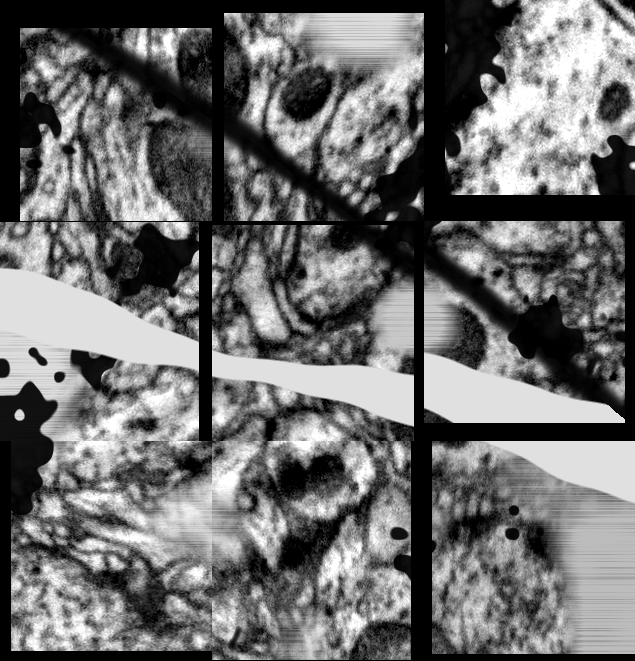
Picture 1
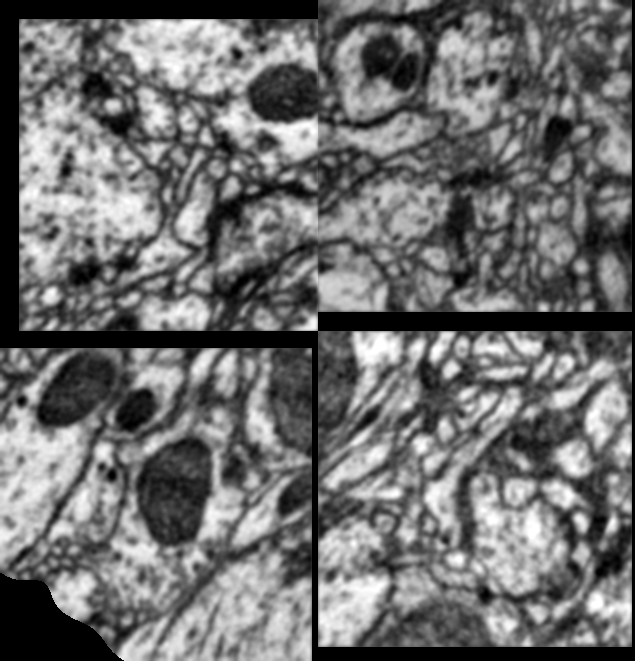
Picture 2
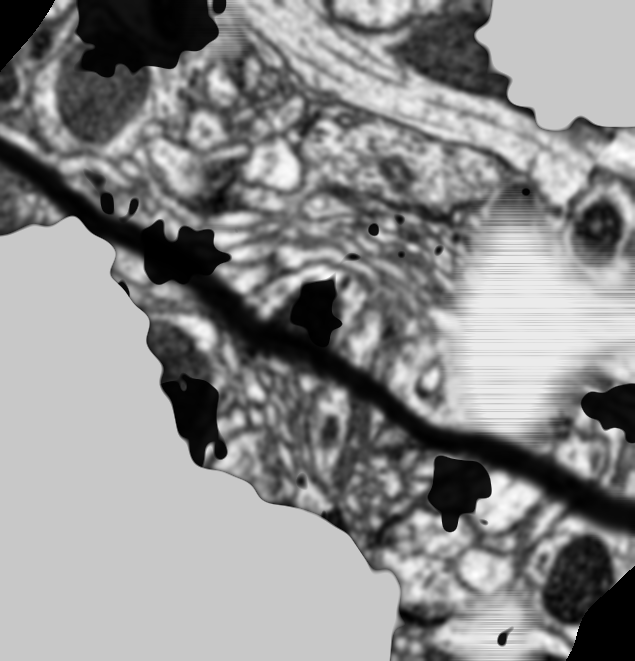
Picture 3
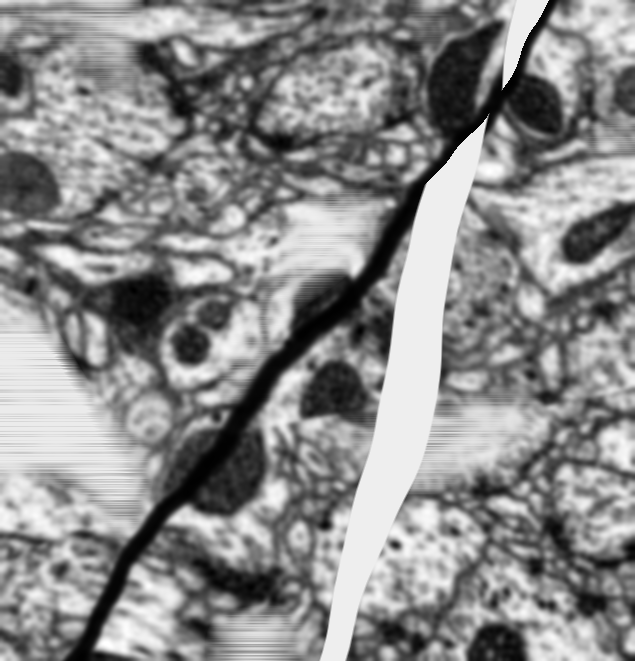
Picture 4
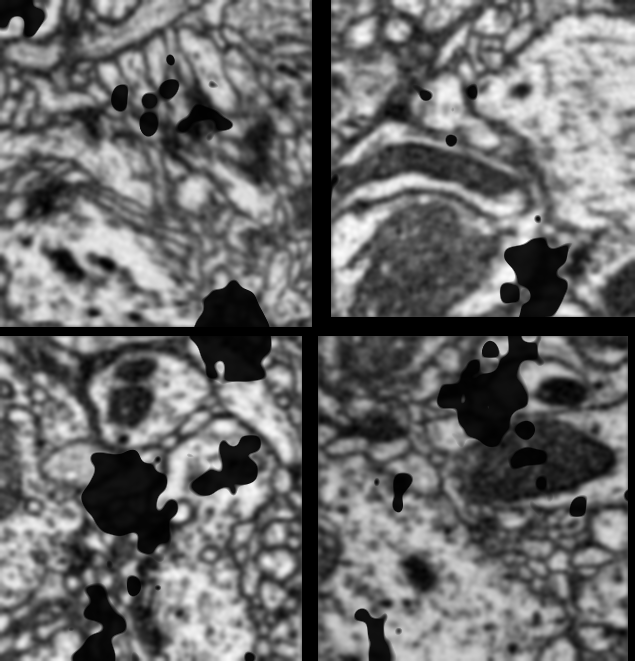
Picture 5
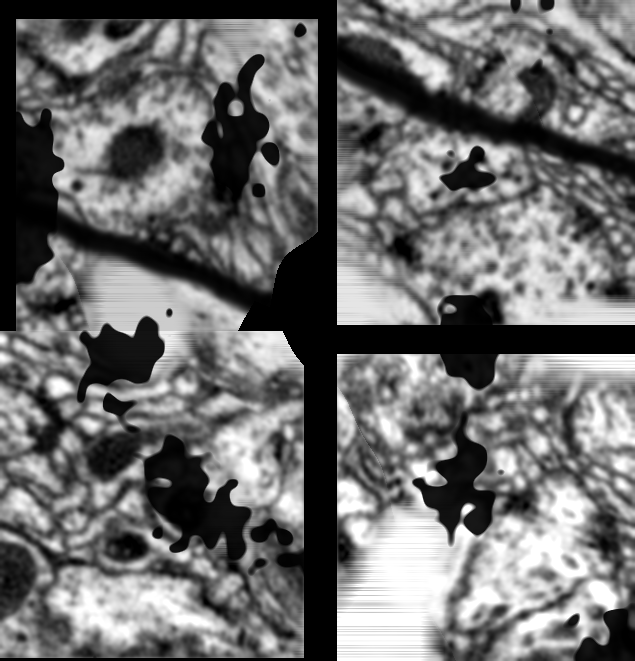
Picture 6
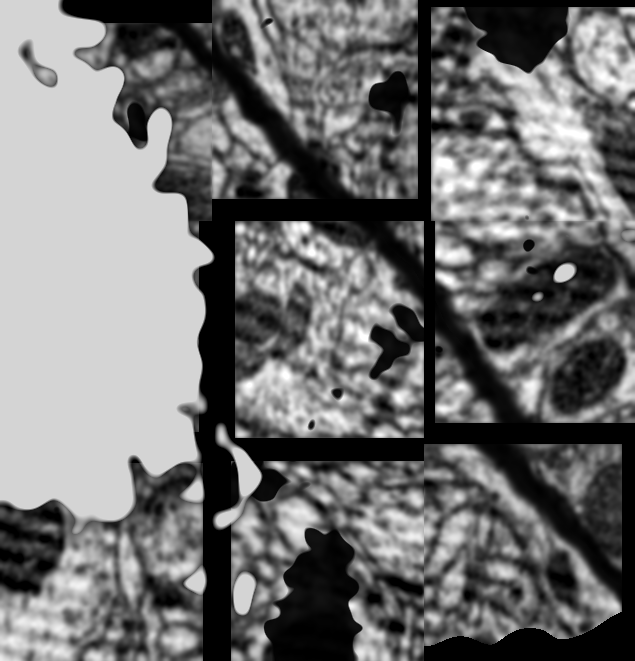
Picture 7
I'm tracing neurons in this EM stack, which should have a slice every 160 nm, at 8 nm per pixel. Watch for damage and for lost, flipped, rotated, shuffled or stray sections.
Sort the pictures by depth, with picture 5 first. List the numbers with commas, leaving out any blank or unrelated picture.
5, 2, 1, 6, 4, 7, 3

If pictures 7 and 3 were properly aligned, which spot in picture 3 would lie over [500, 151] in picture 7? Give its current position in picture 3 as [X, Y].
[372, 111]

